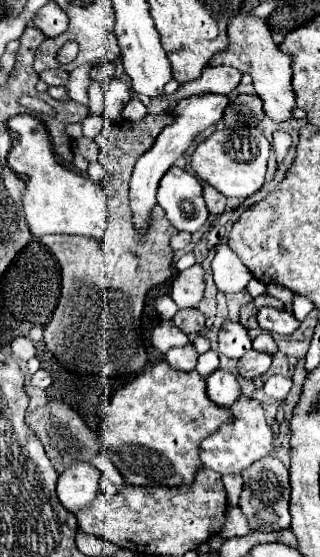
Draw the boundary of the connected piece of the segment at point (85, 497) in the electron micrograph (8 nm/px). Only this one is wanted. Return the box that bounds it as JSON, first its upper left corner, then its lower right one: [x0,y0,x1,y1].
[56,464,100,514]

